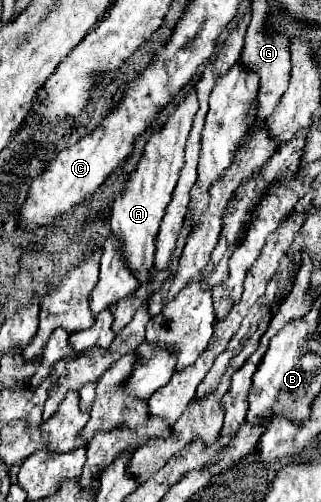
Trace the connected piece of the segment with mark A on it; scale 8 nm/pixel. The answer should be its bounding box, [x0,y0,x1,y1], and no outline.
[110,87,198,283]

